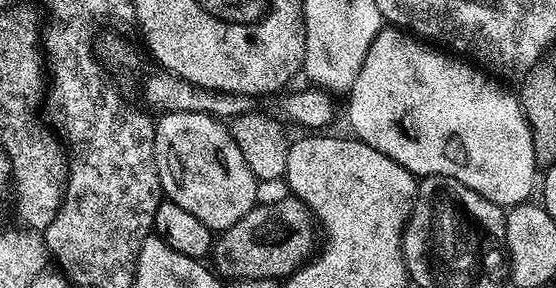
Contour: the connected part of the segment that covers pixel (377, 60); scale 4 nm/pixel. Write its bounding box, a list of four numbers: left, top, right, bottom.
[346,26,537,210]

